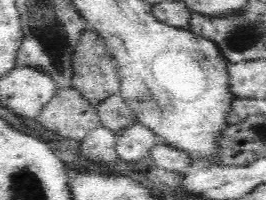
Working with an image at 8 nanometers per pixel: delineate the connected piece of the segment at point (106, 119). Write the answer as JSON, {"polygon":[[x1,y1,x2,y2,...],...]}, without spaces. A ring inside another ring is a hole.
{"polygon":[[113,96,98,110,102,127,118,135,140,124,137,114,125,103,123,96]]}

